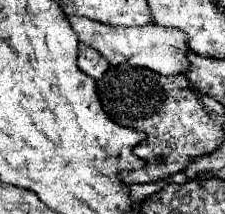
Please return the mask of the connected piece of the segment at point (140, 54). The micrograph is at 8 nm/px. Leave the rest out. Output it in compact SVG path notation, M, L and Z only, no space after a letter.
M70 16L70 24L78 40L98 50L110 64L128 62L130 66L150 68L162 76L184 74L186 70L190 70L190 62L188 62L190 48L188 48L188 38L182 30L170 30L156 24L138 26L138 28L120 28L120 26L106 26L106 24L100 24L88 18L78 18L78 16Z

